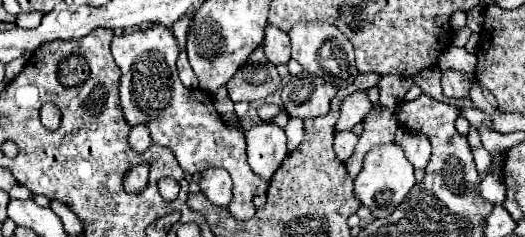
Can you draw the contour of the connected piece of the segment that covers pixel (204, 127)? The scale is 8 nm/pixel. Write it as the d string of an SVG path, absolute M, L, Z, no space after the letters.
M153 25L151 29L145 29L145 31L135 31L129 35L113 37L111 53L113 53L117 67L121 69L119 95L121 95L121 109L123 109L123 117L125 117L127 125L129 127L137 127L137 125L149 127L151 141L171 149L171 153L175 155L175 159L179 161L181 169L187 175L201 173L201 169L209 169L209 167L221 167L221 169L229 171L229 175L233 179L233 199L227 209L237 221L251 219L255 215L253 197L265 195L269 183L263 181L261 177L255 177L255 173L251 173L251 167L247 165L245 131L239 127L231 127L221 119L221 115L213 107L211 93L203 93L201 89L187 89L179 81L179 75L177 75L179 47L177 47L177 41L175 41L171 29L165 29L163 25Z

